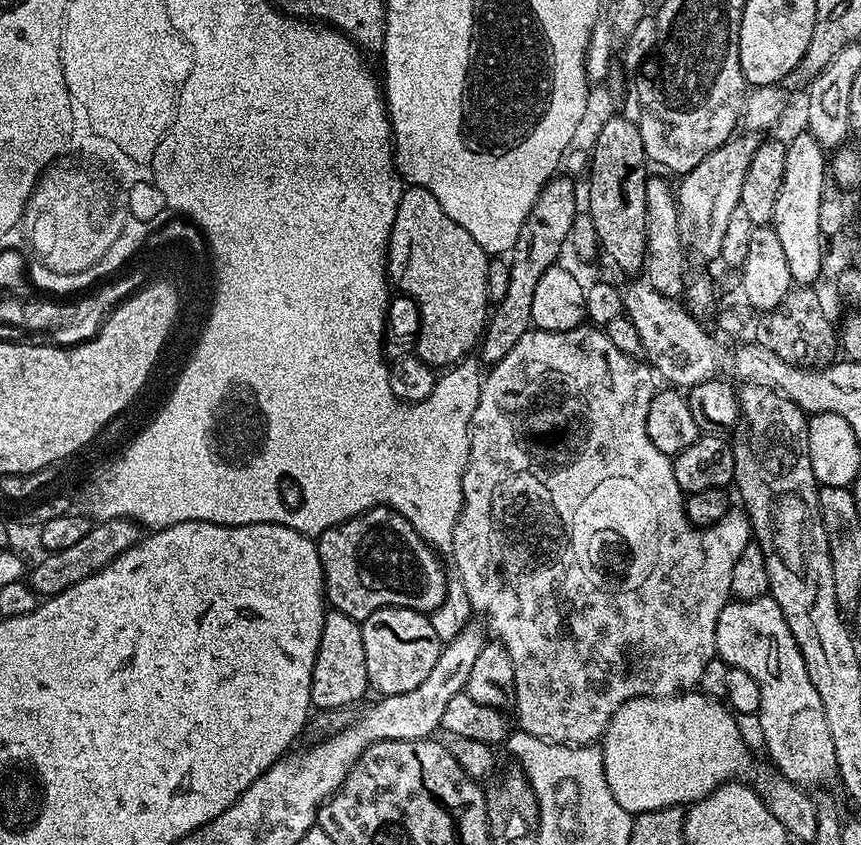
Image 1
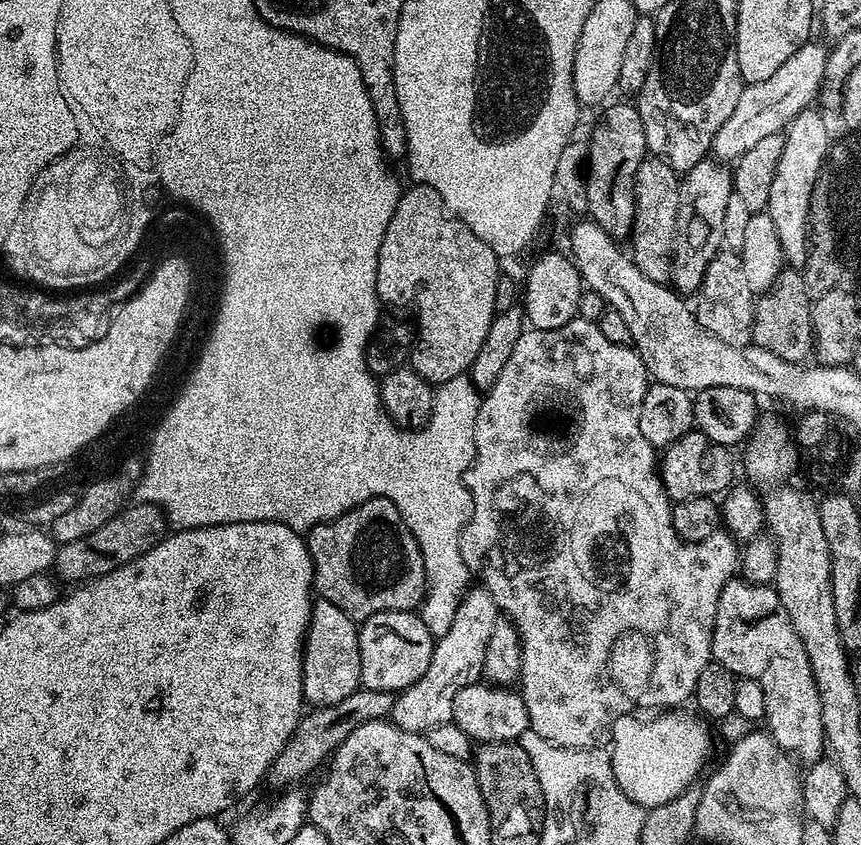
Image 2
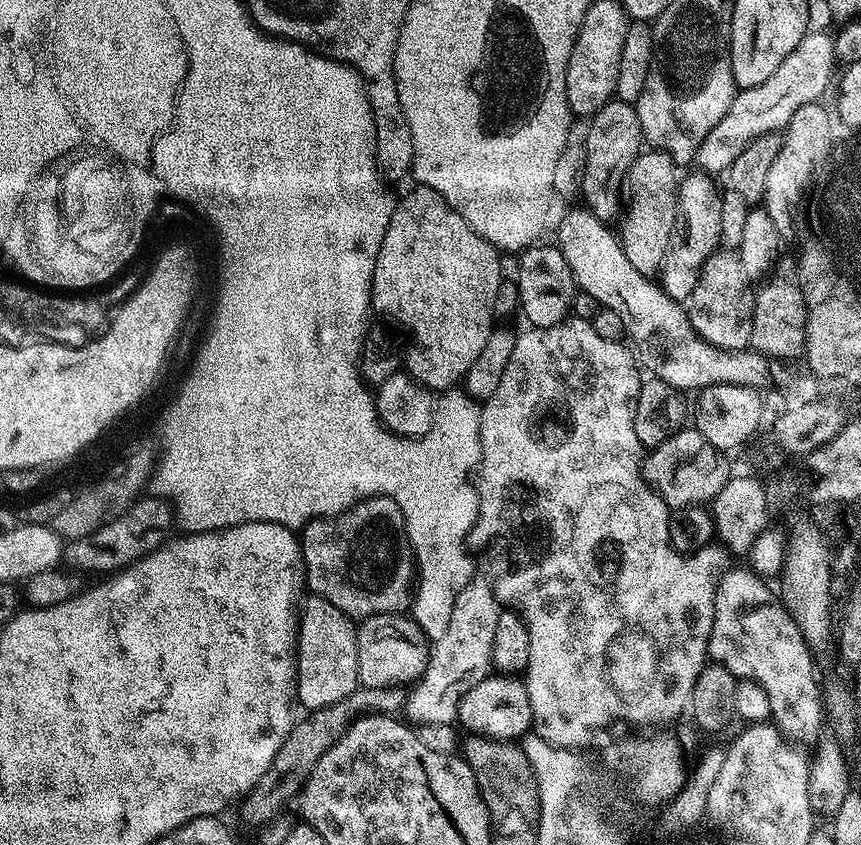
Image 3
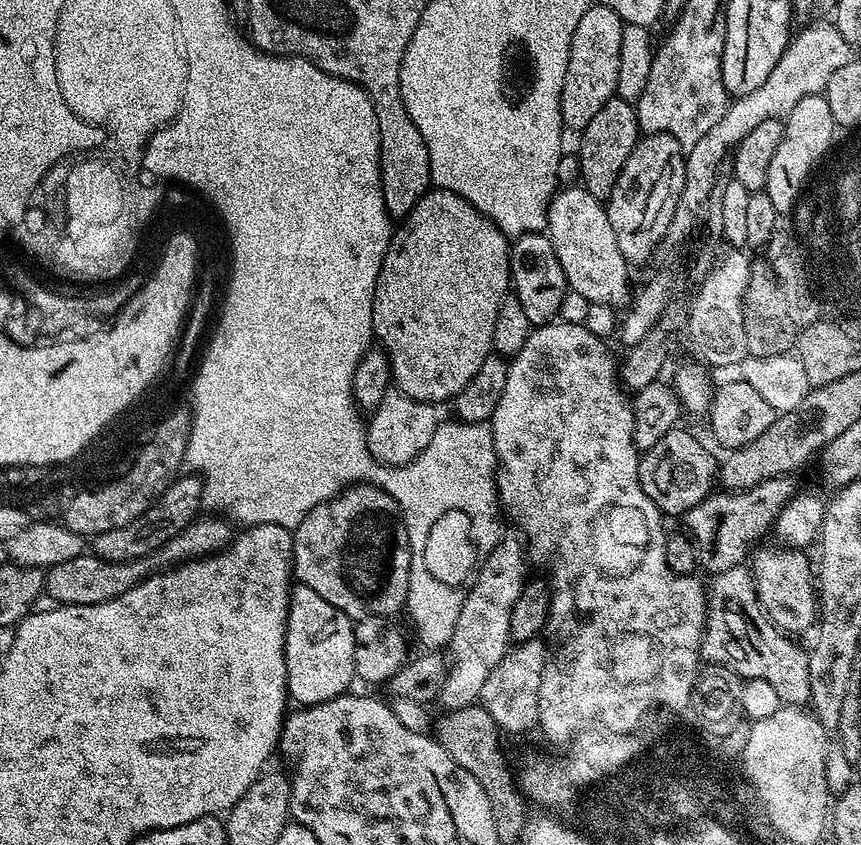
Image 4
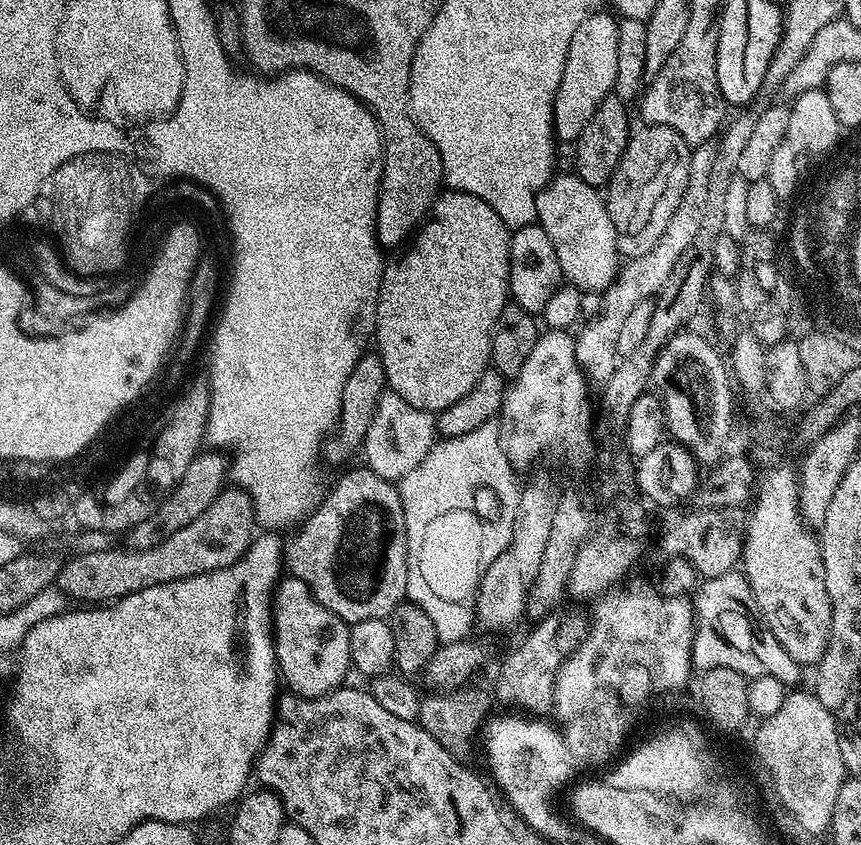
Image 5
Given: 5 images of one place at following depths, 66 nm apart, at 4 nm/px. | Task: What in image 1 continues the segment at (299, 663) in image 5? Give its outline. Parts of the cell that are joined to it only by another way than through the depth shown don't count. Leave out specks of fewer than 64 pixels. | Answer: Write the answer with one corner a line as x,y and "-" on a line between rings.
329,611
324,618
322,638
318,642
318,654
314,658
314,674
310,694
312,708
350,708
359,705
364,695
369,695
366,674
366,649
362,646
362,630
359,623
346,614

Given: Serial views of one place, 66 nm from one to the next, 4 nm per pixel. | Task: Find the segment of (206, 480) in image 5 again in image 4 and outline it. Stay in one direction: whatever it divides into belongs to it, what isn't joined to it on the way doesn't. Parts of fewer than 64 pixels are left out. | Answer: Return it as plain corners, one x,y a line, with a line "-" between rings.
187,475
173,479
171,485
156,497
153,504
142,514
138,514
138,518
134,518
134,522
126,522
126,526
117,526
115,530
106,530
91,537
91,551
110,562
130,562
151,558
163,544
170,542
170,538
183,532
187,524
197,519
198,511
202,506
202,484
195,475

